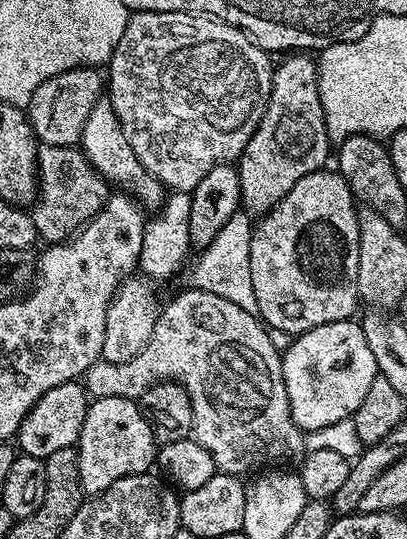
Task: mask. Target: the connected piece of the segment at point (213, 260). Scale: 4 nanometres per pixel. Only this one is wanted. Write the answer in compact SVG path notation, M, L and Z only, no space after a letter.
M238 213L230 217L226 225L222 225L222 233L210 241L210 245L199 252L196 264L192 267L191 286L198 291L218 293L218 297L226 297L226 301L234 301L238 309L246 309L246 313L258 316L258 301L254 297L254 284L250 282L250 241L252 240L253 216Z

